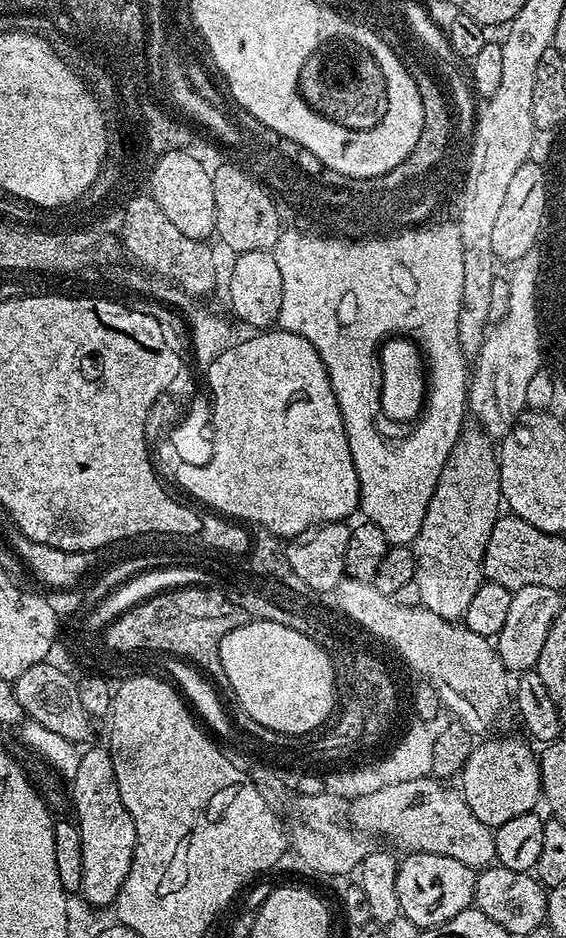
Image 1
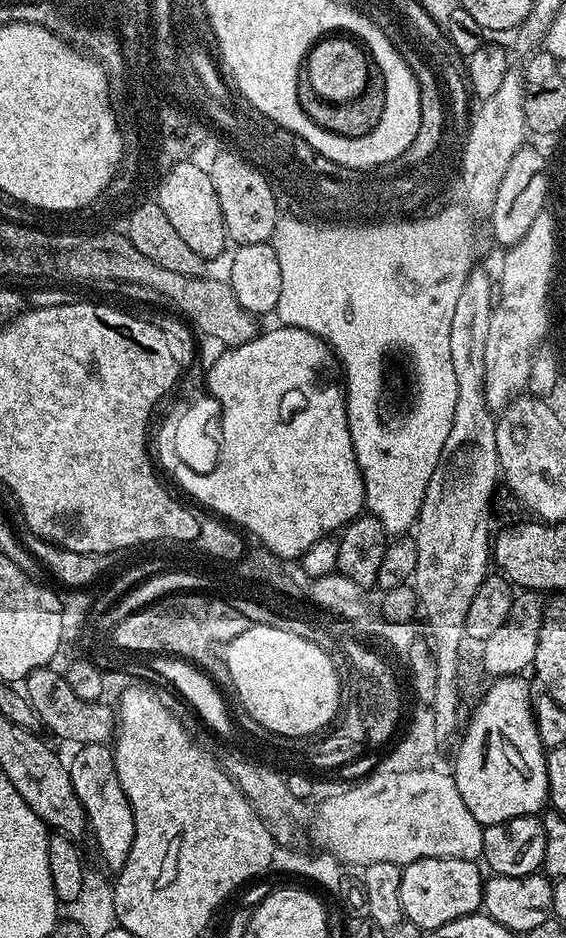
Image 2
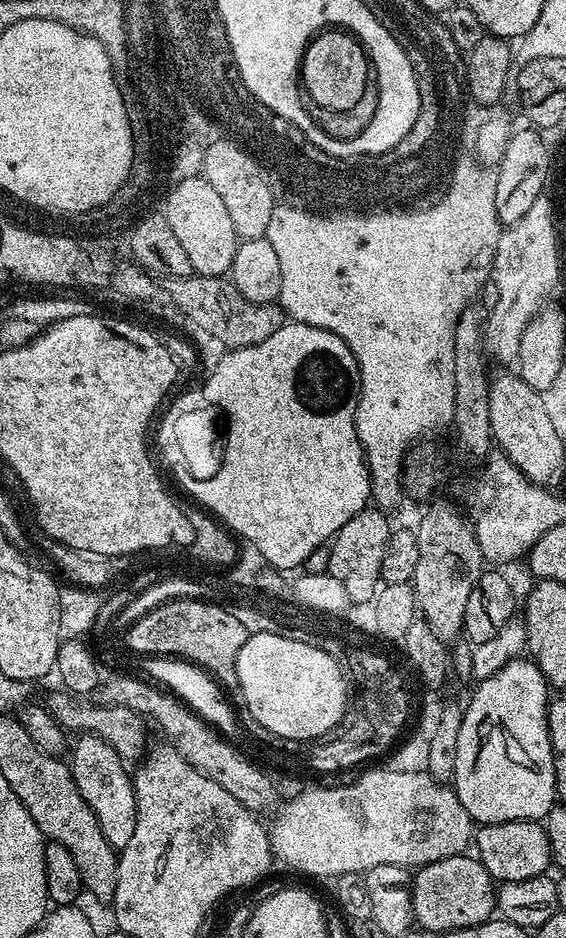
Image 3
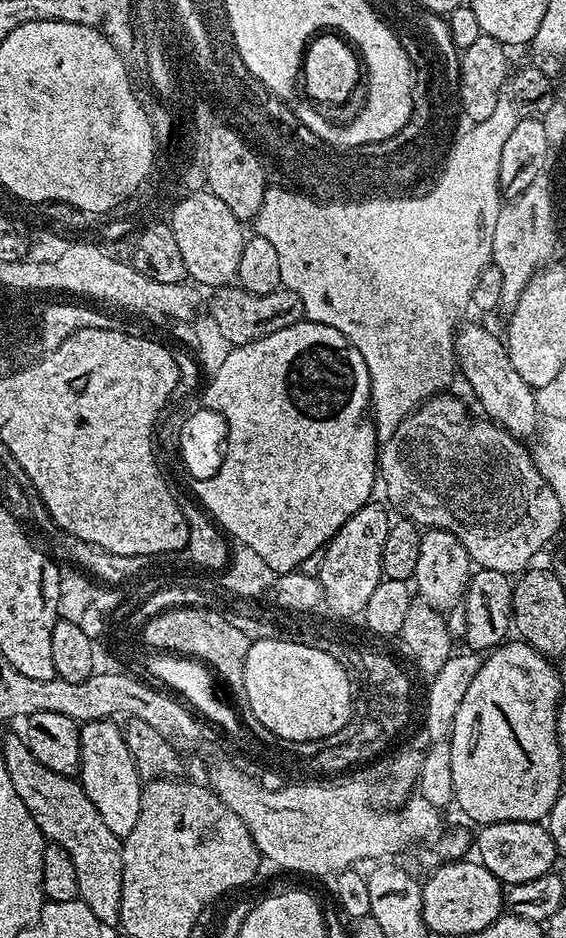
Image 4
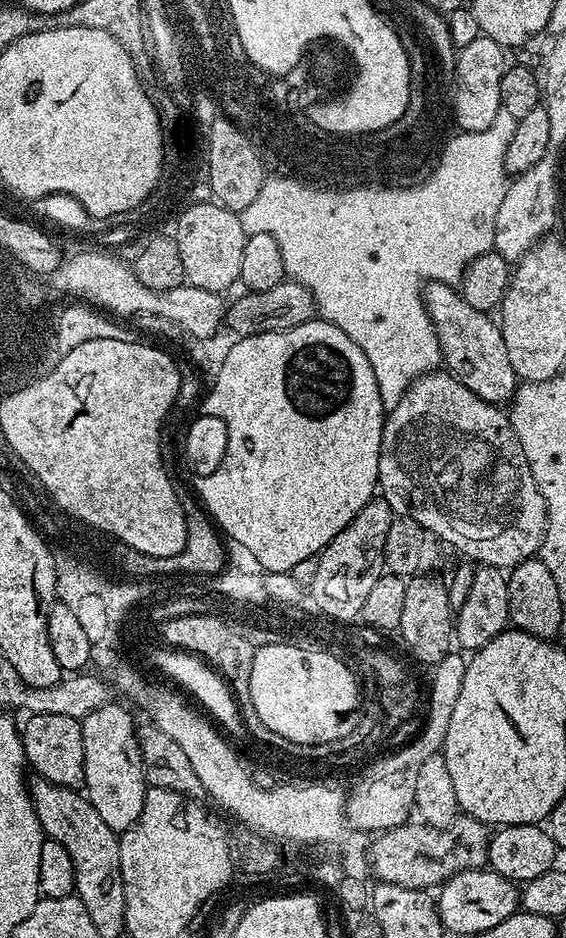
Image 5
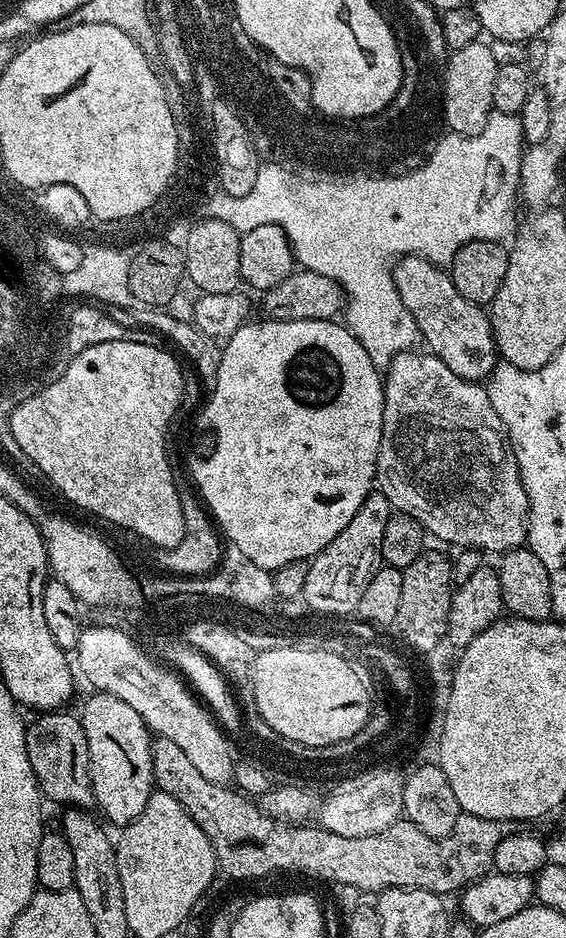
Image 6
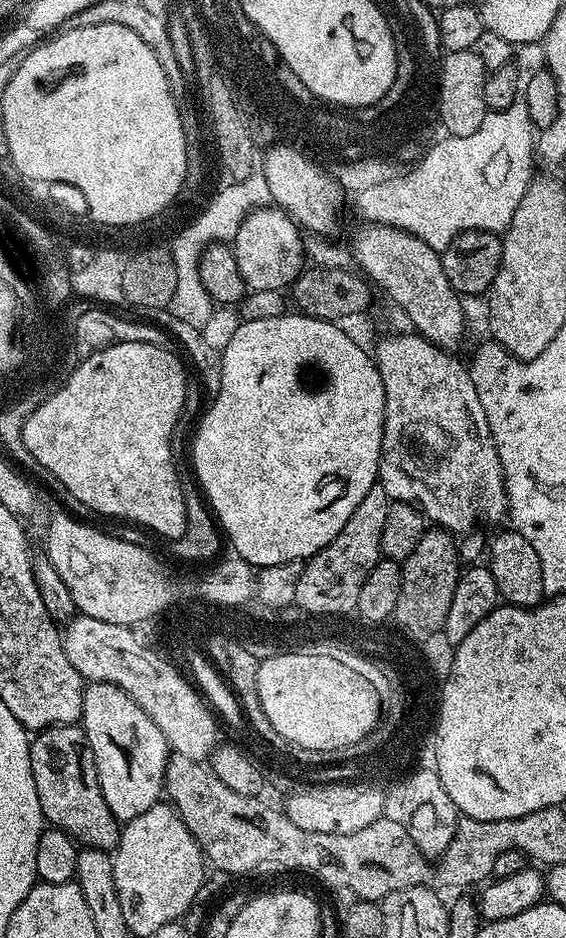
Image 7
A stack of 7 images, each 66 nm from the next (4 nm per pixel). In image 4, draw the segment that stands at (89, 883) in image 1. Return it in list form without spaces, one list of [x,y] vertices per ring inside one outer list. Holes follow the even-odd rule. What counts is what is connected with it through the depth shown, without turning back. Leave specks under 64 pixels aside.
[[[115,719],[90,720],[80,724],[78,779],[84,787],[86,798],[94,802],[109,830],[121,838],[128,836],[138,823],[138,810],[142,806],[142,781],[134,766],[130,746],[126,746],[124,729]]]

